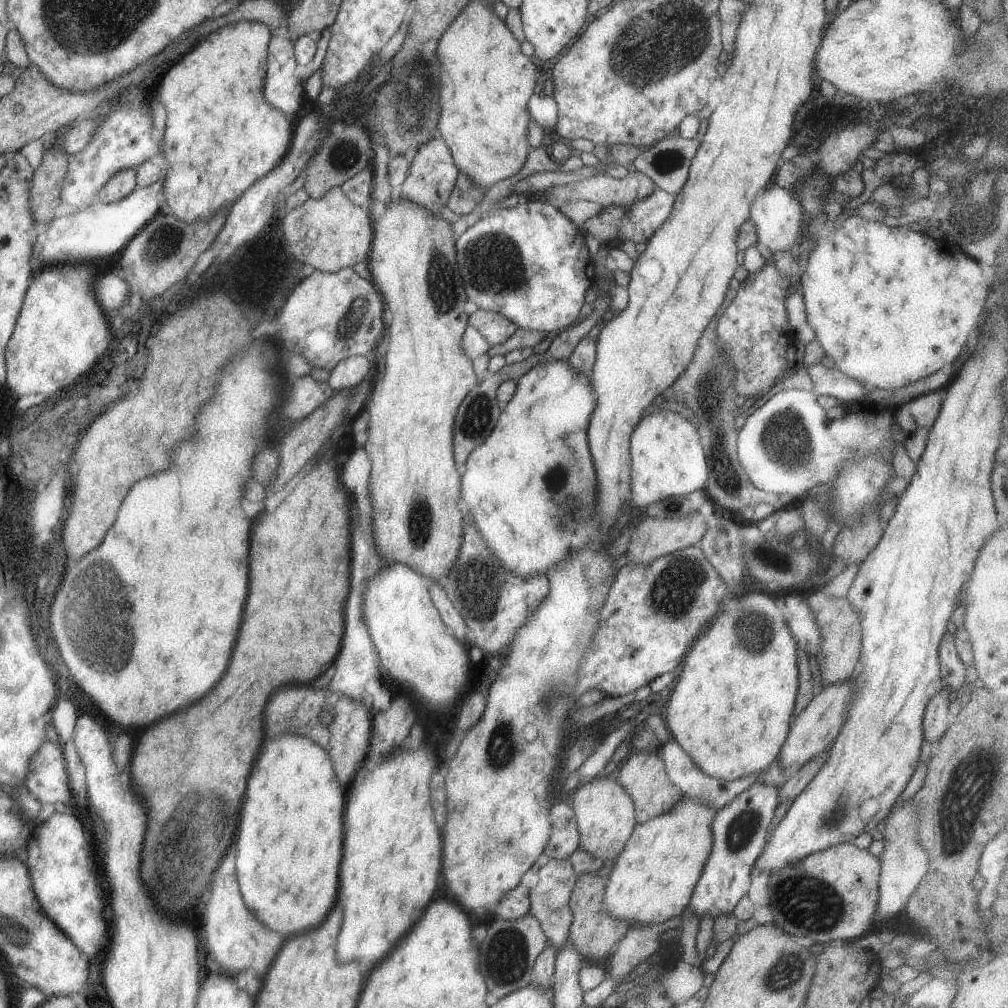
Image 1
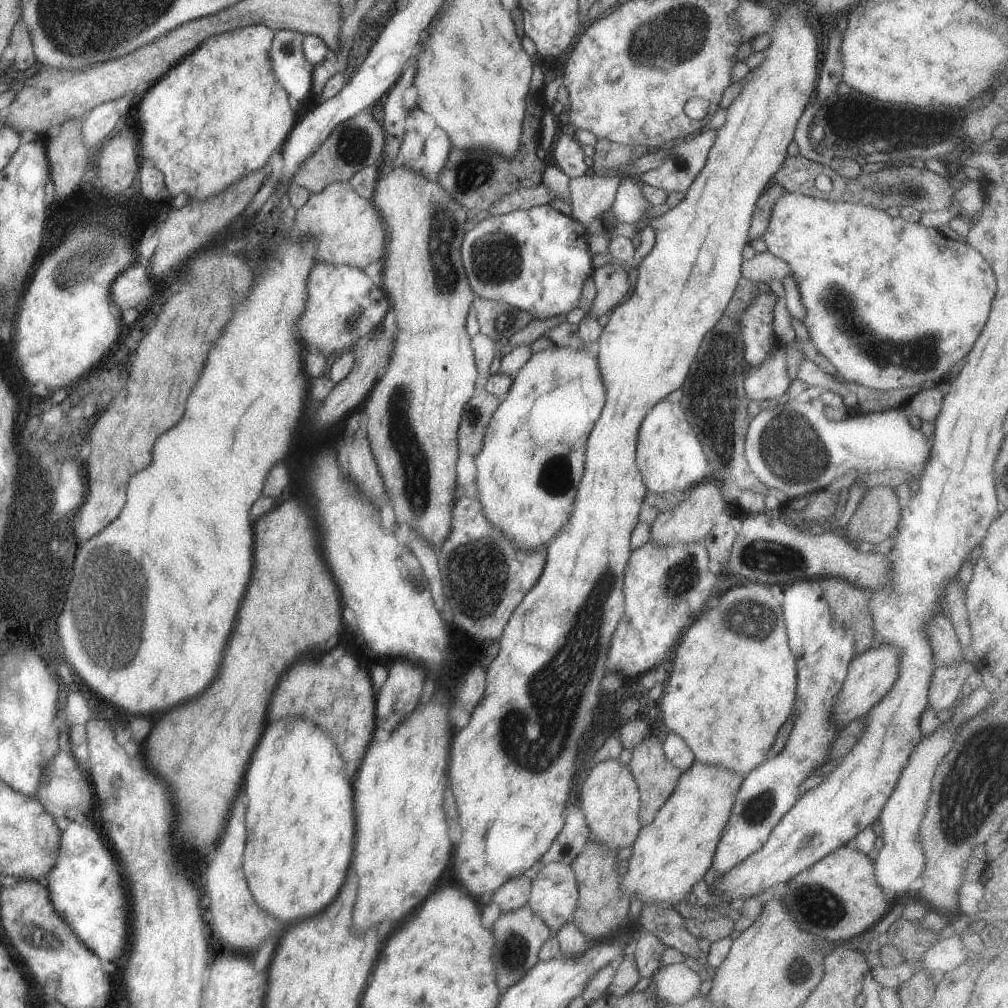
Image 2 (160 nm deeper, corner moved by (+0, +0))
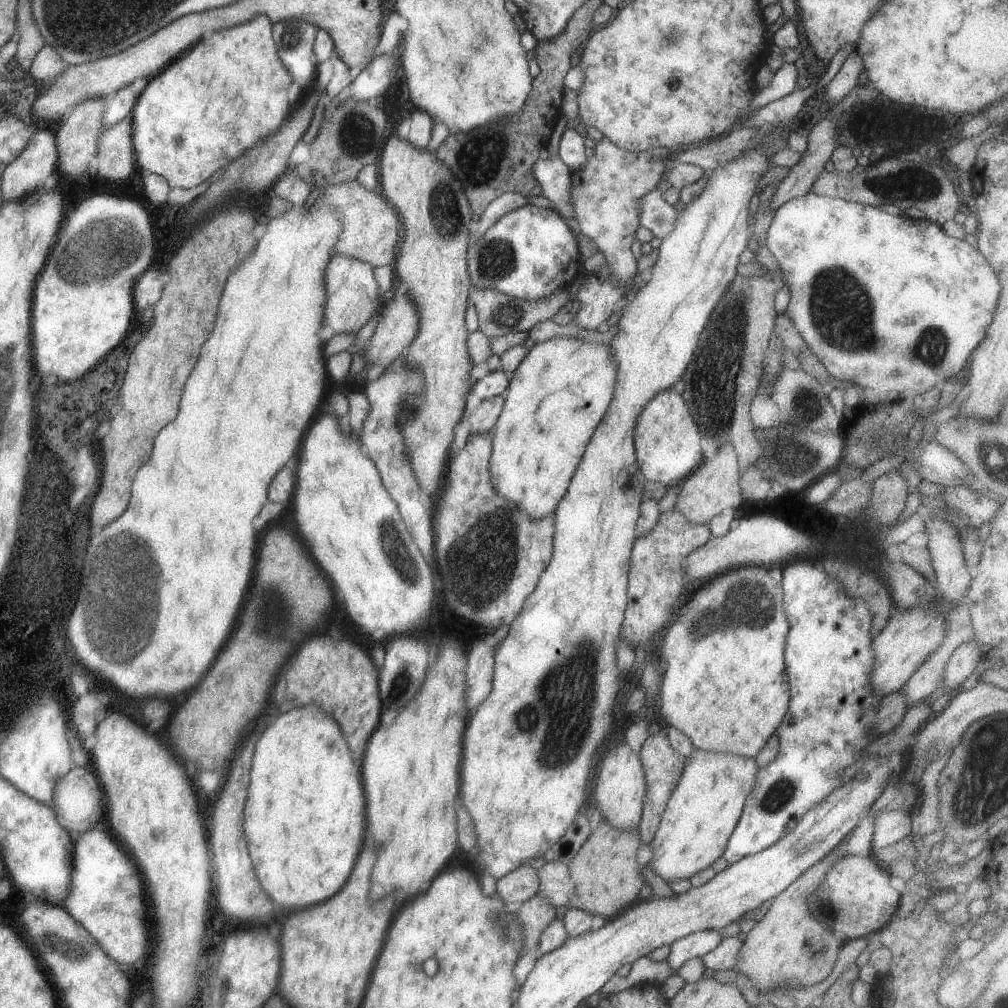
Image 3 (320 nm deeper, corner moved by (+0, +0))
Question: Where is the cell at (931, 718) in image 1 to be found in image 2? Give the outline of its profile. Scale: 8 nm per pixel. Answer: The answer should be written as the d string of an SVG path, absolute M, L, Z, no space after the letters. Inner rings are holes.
M965 658L953 665L935 666L929 684L929 706L936 712L954 707L963 697L964 683L968 682L972 671L979 668L978 663Z

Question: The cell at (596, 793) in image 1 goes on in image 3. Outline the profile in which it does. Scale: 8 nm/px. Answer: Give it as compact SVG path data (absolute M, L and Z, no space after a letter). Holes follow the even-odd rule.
M625 742L615 746L613 752L604 756L598 768L595 785L594 798L596 798L597 808L601 811L603 818L623 831L638 830L643 802L647 794L645 766L639 753L634 752L634 749L631 749Z

